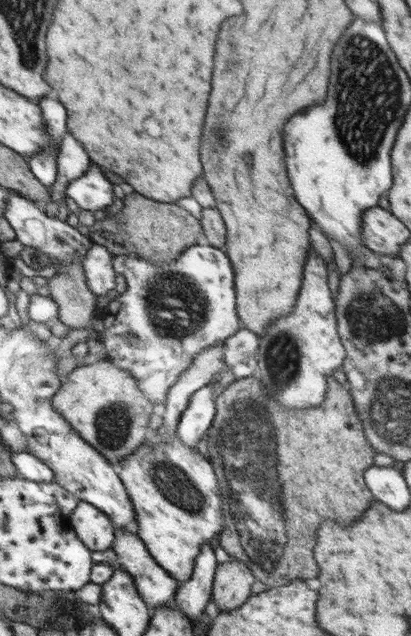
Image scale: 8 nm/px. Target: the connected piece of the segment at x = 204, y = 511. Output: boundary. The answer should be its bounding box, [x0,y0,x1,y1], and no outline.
[118,433,225,582]

